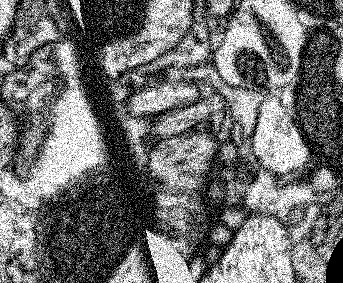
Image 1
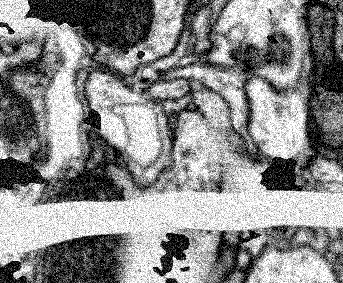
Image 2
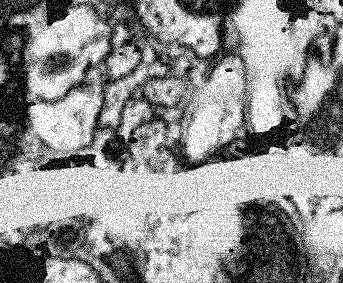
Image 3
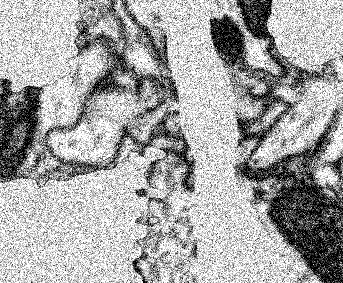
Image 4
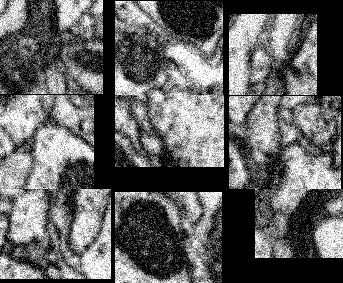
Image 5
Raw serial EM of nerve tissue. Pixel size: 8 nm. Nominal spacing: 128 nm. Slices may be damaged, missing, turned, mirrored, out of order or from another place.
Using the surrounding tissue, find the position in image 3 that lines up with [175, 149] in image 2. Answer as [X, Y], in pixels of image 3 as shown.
[166, 155]

